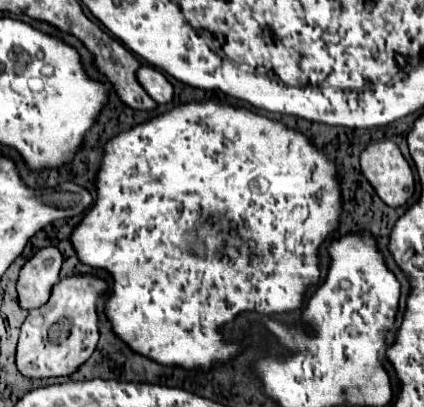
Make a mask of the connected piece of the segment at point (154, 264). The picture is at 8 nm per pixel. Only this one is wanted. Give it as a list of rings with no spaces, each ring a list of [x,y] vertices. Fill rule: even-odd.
[[[213,101],[207,103],[187,103],[179,105],[149,123],[141,123],[133,127],[127,133],[119,133],[111,143],[105,145],[105,157],[97,175],[97,203],[93,209],[85,215],[85,219],[75,227],[71,241],[77,251],[77,257],[81,263],[87,263],[95,269],[107,269],[115,283],[113,283],[113,293],[111,299],[105,307],[105,313],[109,321],[113,323],[113,331],[137,353],[161,363],[161,365],[181,365],[185,369],[195,369],[201,367],[207,371],[215,361],[229,361],[239,353],[239,347],[233,343],[225,343],[223,337],[219,335],[219,325],[231,323],[235,319],[235,313],[241,311],[255,311],[261,315],[273,315],[273,313],[283,313],[283,311],[293,311],[301,307],[305,289],[313,283],[319,281],[319,257],[317,251],[321,243],[327,239],[329,231],[337,227],[337,219],[341,213],[341,193],[337,187],[335,179],[335,165],[319,153],[311,141],[301,135],[299,131],[287,129],[285,125],[267,119],[263,115],[255,115],[247,109],[237,109],[231,105],[219,105]],[[221,217],[241,217],[237,221],[237,237],[241,239],[239,247],[237,245],[225,245],[221,251],[213,249],[209,253],[209,245],[205,239],[199,237],[197,225],[201,223],[213,223],[219,225]],[[211,255],[211,263],[205,263],[205,257]]]

